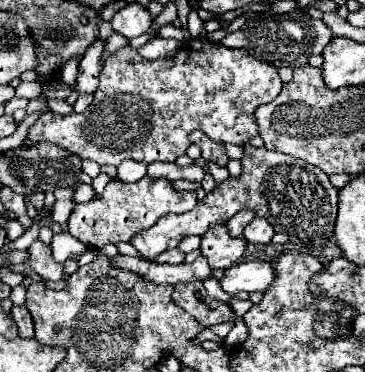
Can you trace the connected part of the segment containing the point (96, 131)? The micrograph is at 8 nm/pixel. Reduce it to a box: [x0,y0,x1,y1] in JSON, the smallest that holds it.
[28,39,282,167]

